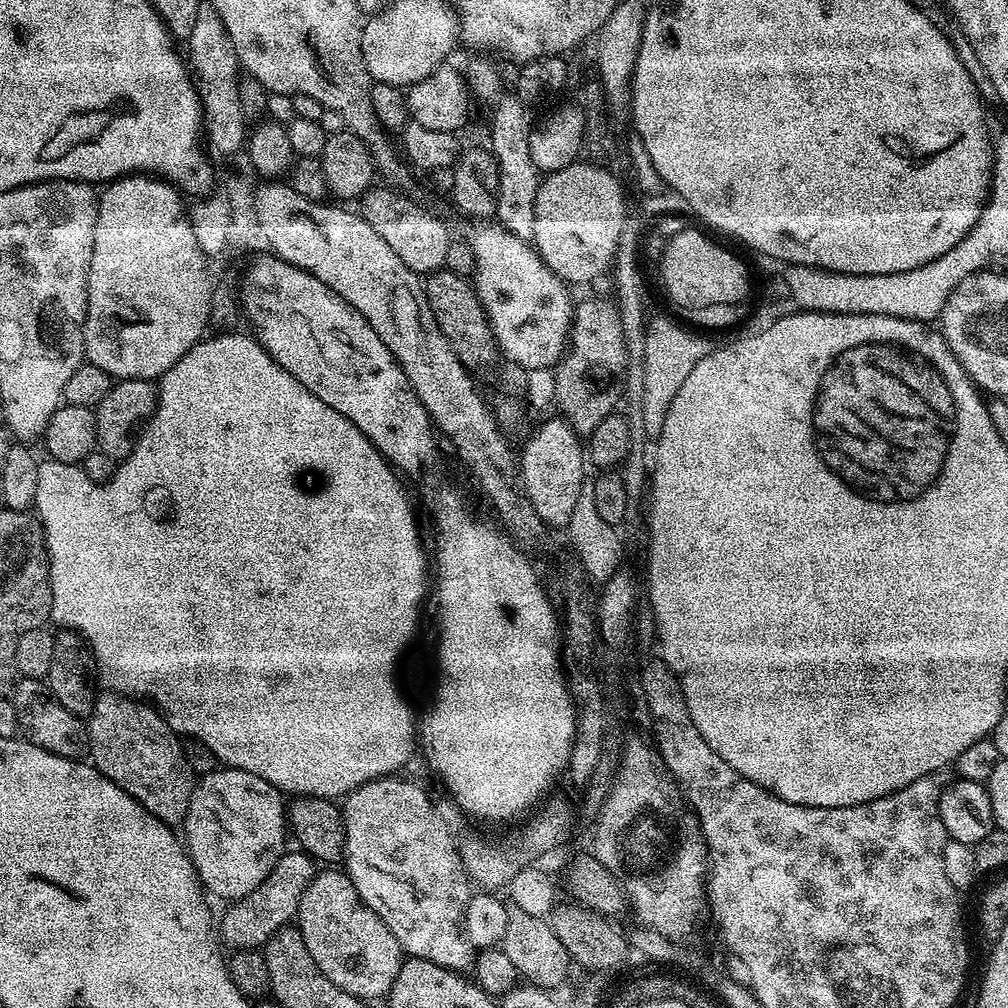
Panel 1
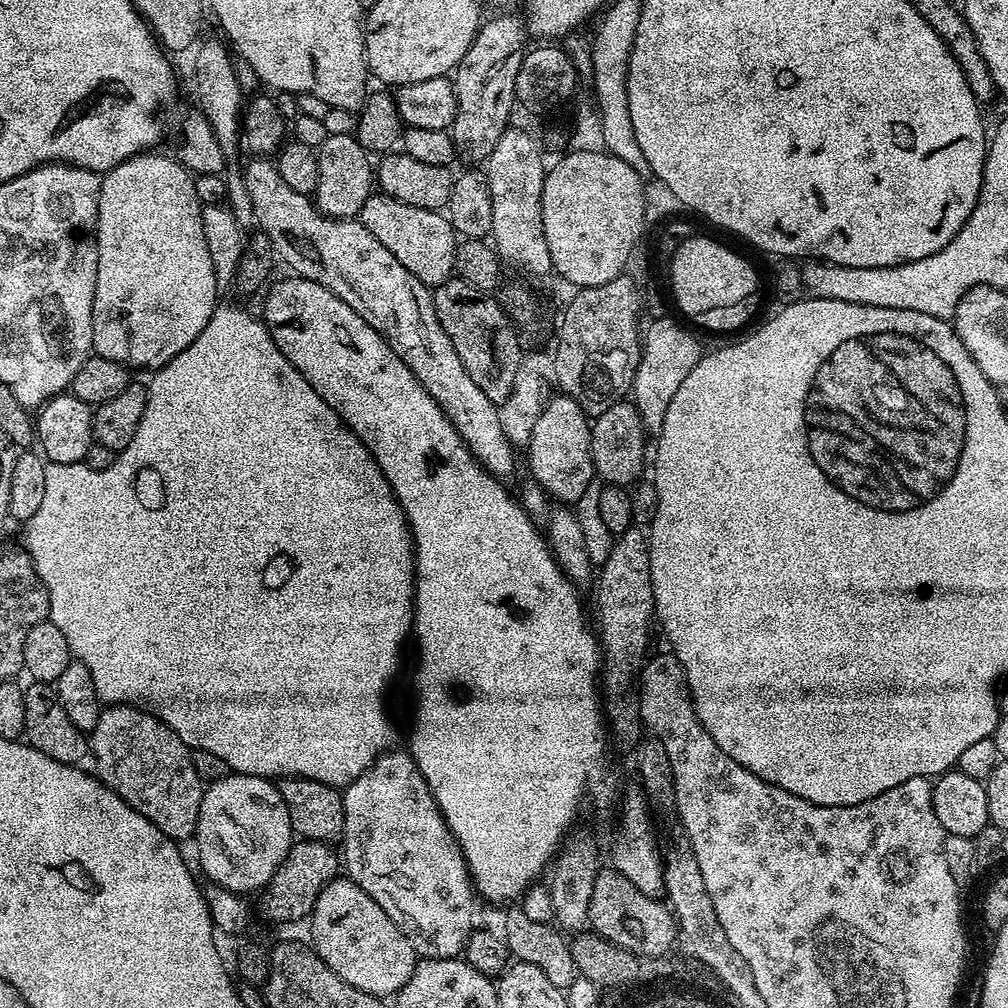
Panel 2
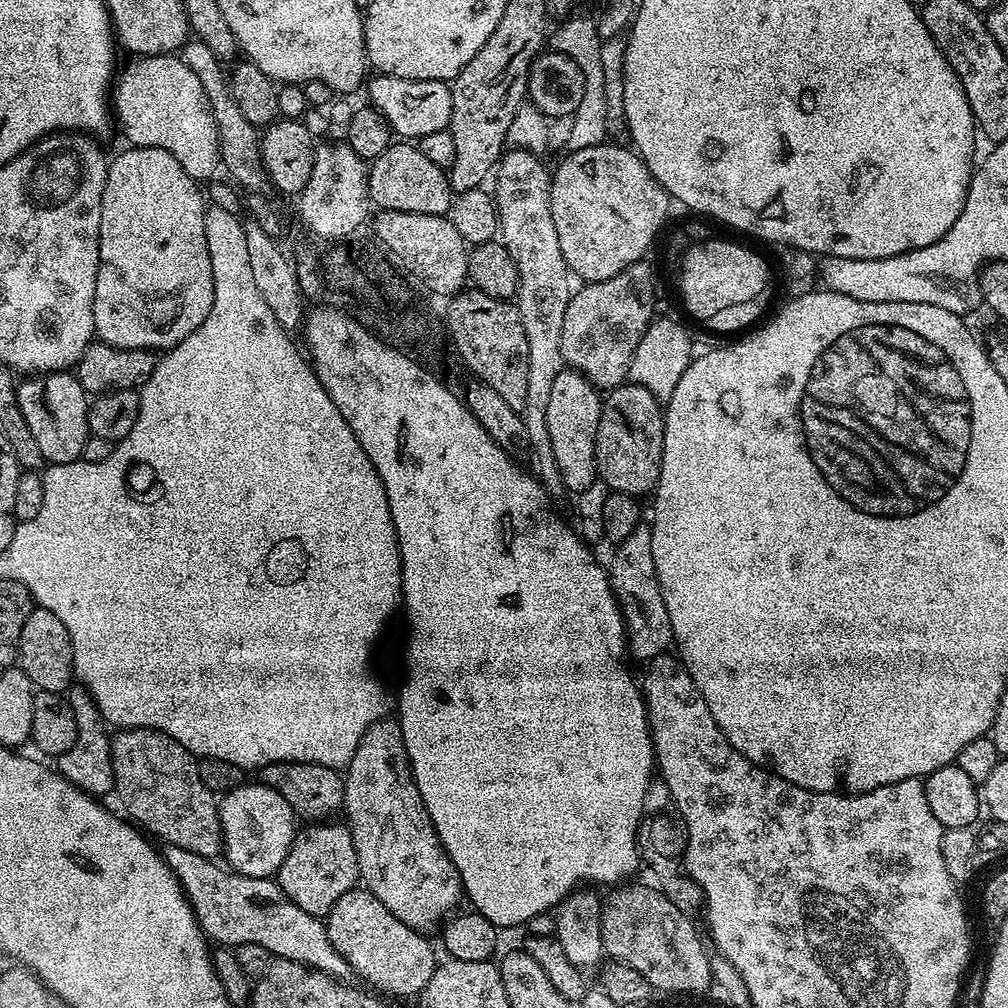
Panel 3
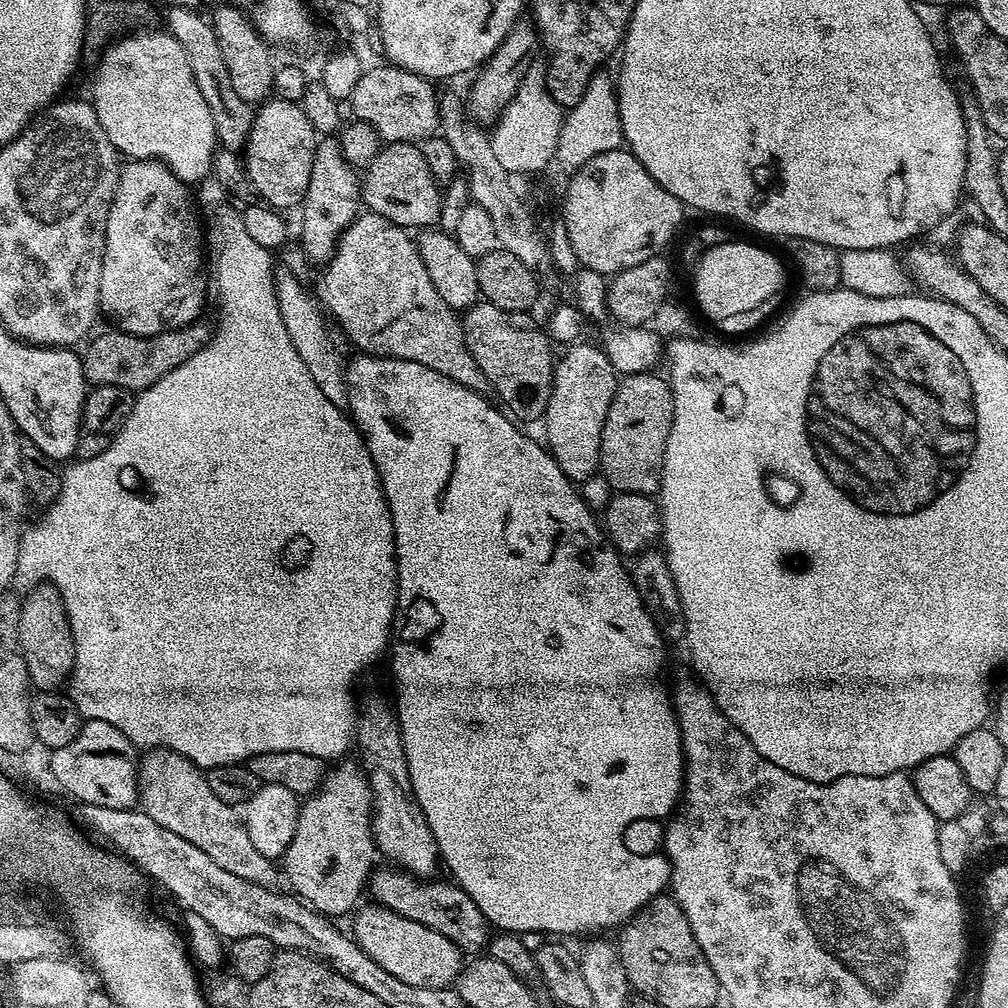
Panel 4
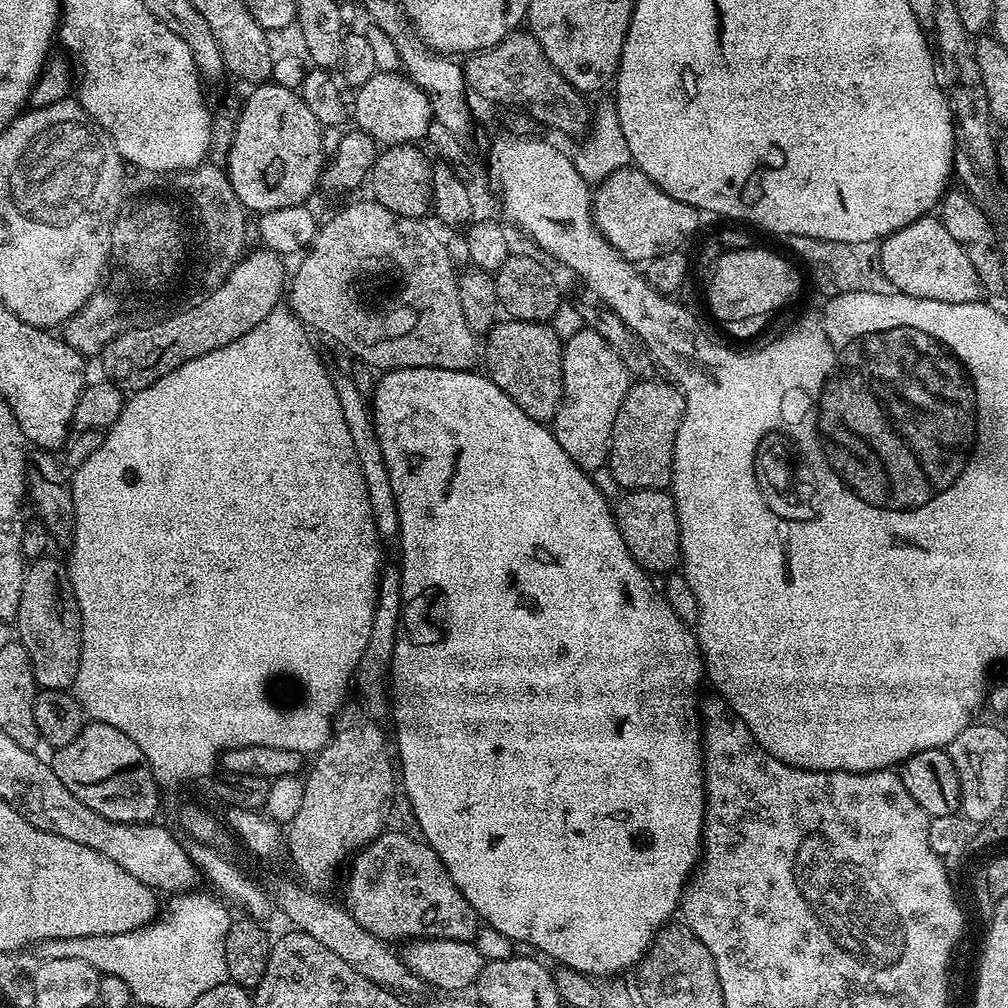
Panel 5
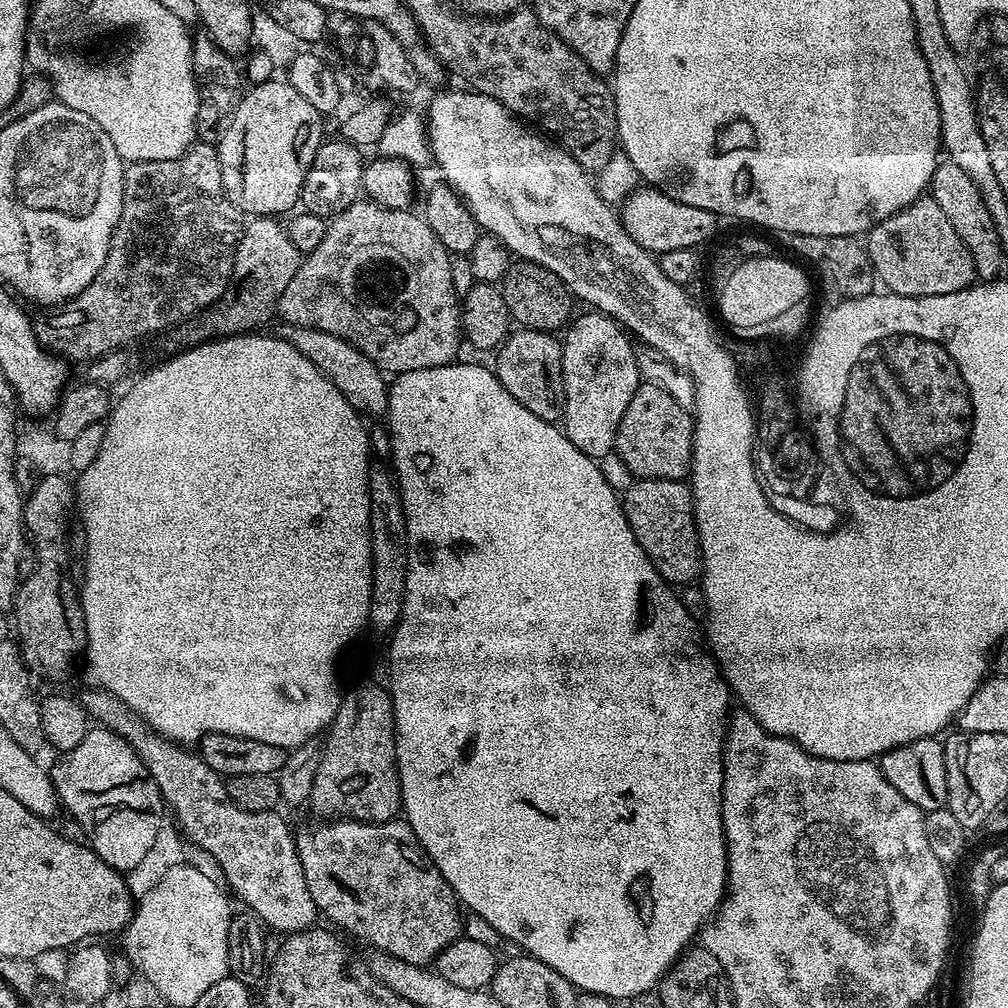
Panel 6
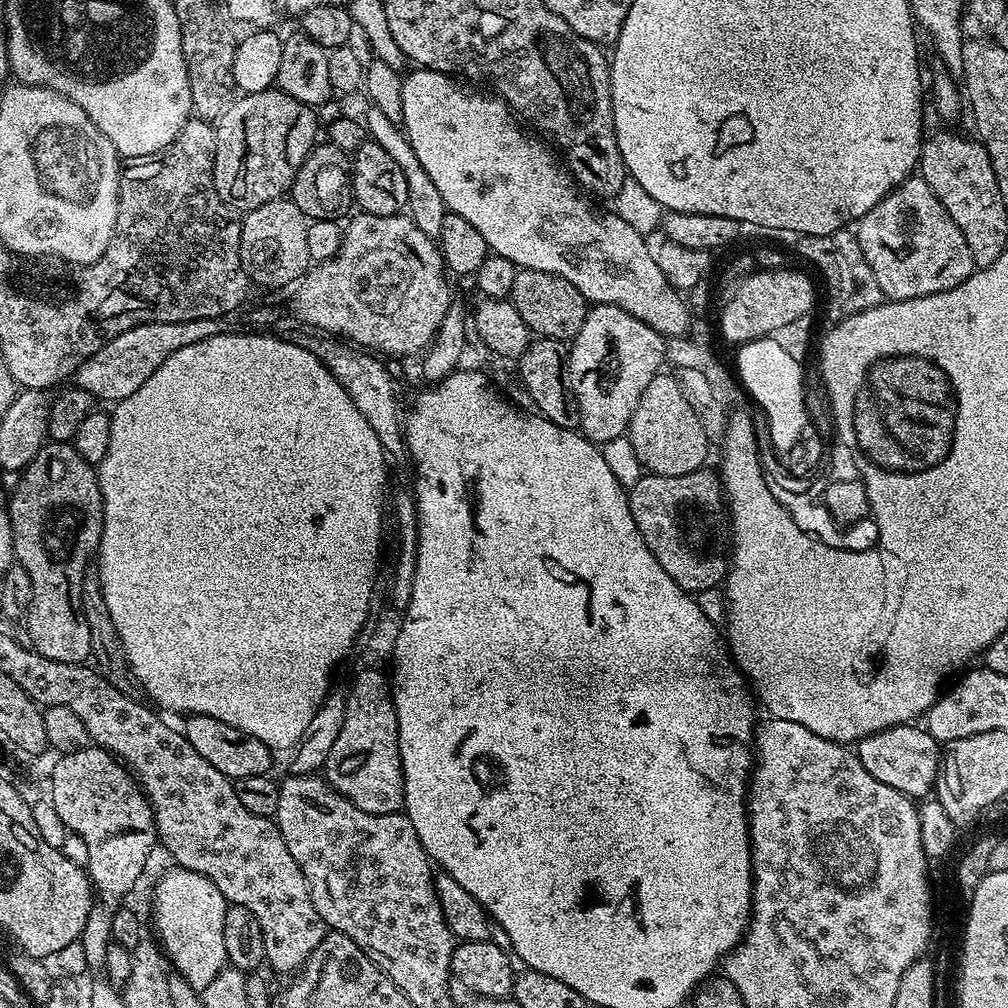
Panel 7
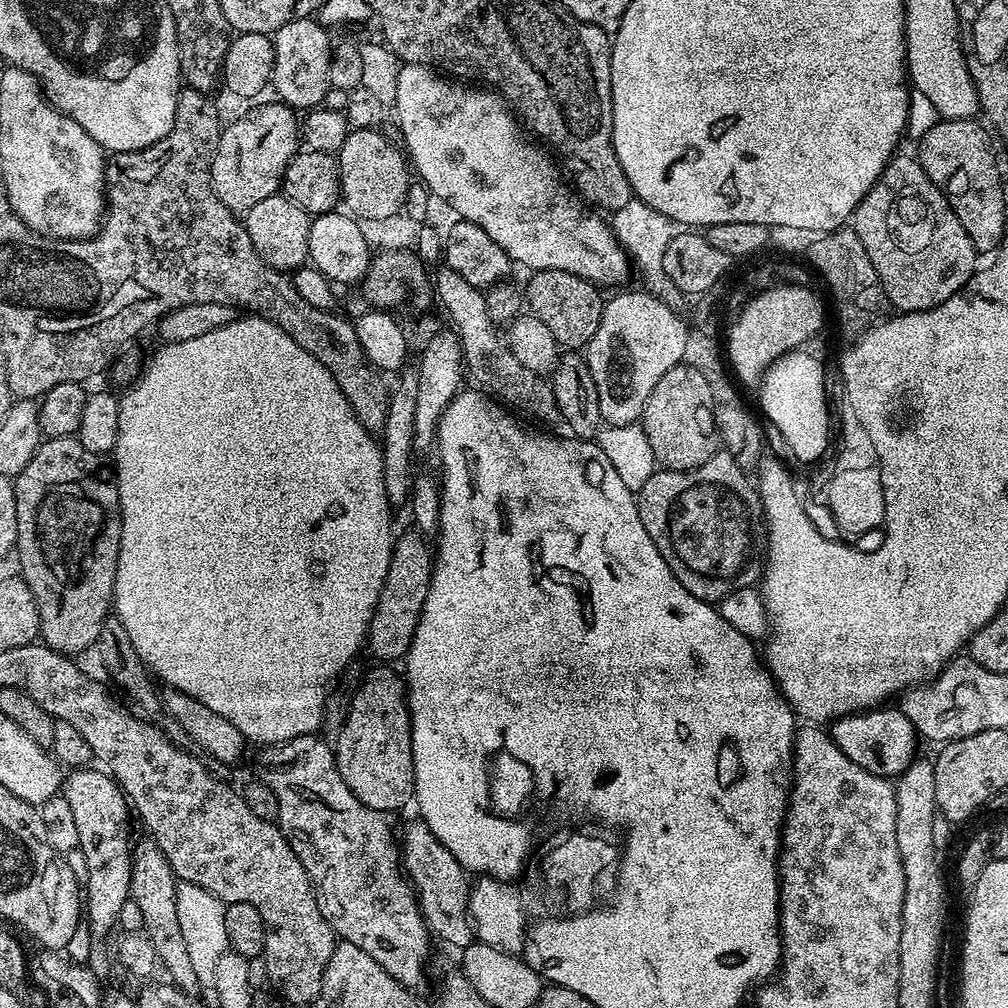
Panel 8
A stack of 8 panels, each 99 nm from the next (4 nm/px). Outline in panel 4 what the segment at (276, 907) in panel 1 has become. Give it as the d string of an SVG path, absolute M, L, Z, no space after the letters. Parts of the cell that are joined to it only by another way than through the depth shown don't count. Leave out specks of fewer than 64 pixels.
M337 763L333 767L337 768L325 775L322 787L299 805L294 836L282 857L283 879L285 876L293 888L289 889L309 908L329 918L347 917L361 903L360 891L363 888L365 891L366 881L374 871L372 859L378 856L376 842L372 838L372 792L368 789L367 775L359 763L344 763Z

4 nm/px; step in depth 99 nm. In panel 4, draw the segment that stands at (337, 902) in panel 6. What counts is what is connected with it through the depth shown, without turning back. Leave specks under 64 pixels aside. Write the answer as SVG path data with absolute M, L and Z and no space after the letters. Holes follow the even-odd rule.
M395 866L377 867L370 877L371 899L383 908L394 910L406 918L414 918L414 922L422 922L430 926L430 930L438 930L450 942L460 947L461 953L476 954L485 947L490 940L490 925L488 919L474 906L474 898L466 894L454 882L447 879L432 878L421 882L417 877ZM448 883L448 884L447 884ZM472 952L472 953L468 953Z

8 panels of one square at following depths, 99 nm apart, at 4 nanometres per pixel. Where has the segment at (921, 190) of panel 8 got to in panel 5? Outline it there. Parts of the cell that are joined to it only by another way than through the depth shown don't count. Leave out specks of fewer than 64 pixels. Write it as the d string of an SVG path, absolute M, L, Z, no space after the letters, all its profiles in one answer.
M932 214L923 216L884 237L878 248L878 268L883 279L885 276L892 283L891 287L903 296L955 304L984 300L984 283L978 278L978 270L974 270L970 258L966 258L966 250L954 242L943 219L934 217Z

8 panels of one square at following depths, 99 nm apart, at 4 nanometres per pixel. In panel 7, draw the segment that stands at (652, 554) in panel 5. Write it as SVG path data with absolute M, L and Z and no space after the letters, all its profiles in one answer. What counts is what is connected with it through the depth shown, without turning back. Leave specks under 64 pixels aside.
M703 467L697 472L677 476L644 474L633 488L627 489L630 514L634 514L634 522L646 546L650 546L650 554L658 558L662 570L666 570L666 574L670 574L684 592L693 594L720 588L730 567L730 556L726 551L726 497L719 475L708 471Z

